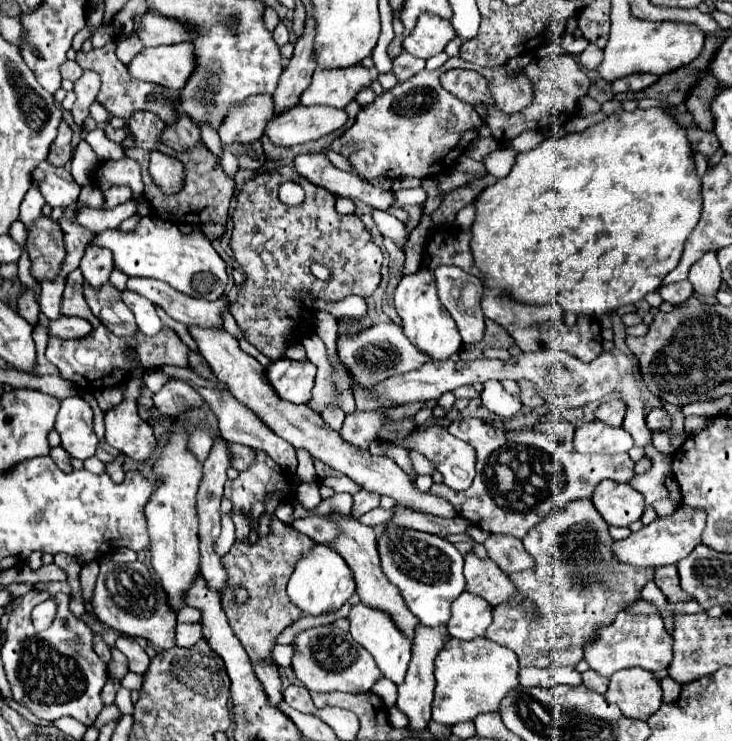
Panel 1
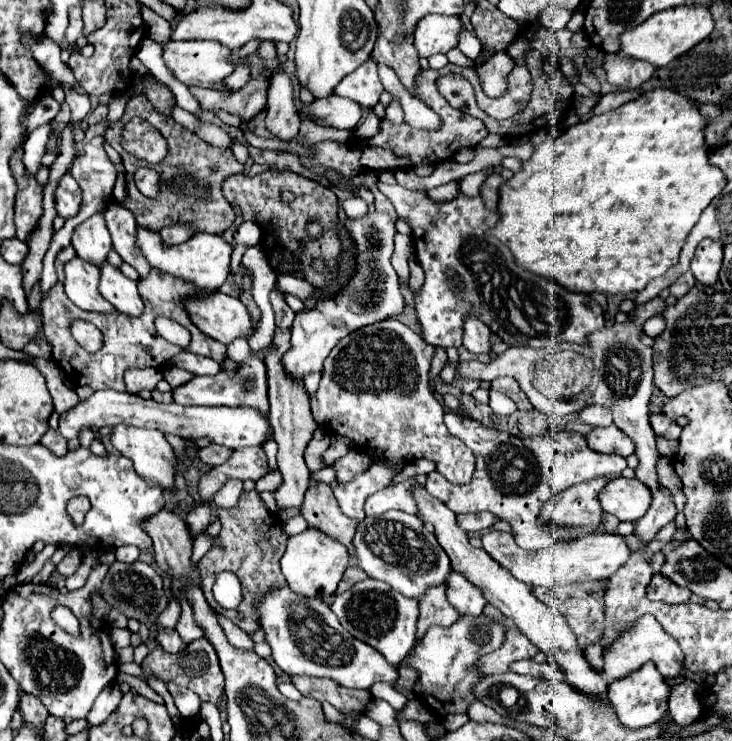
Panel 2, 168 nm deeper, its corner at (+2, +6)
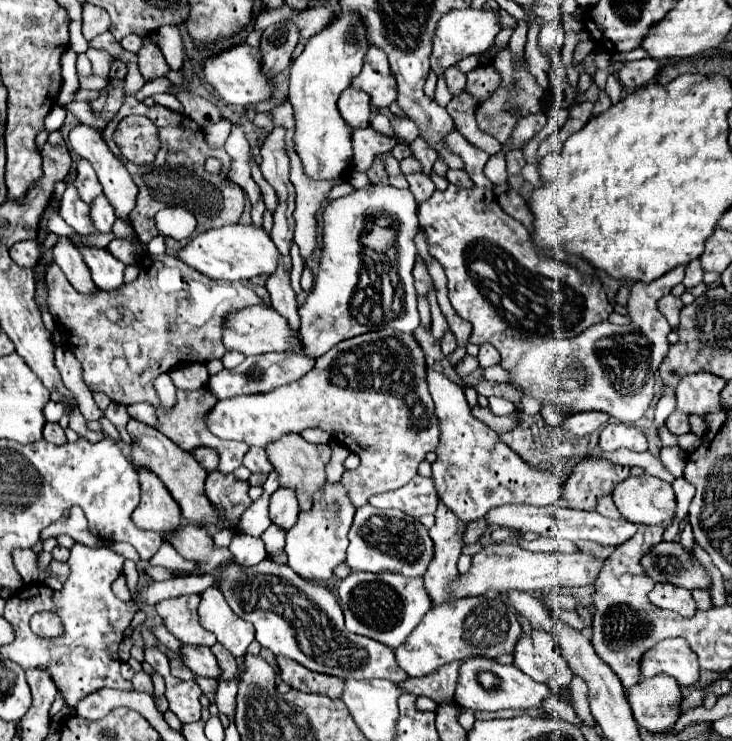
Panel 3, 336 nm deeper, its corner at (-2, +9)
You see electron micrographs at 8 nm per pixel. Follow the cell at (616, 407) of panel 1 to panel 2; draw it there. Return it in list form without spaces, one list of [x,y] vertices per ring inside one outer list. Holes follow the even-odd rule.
[[[587,406],[585,410],[581,410],[579,422],[589,424],[593,428],[597,428],[597,426],[611,426],[613,424],[609,408],[599,408],[599,406]]]

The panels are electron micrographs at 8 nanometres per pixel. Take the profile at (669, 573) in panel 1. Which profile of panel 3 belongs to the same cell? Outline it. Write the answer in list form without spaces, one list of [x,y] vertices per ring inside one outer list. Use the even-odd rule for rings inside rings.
[[[657,583],[653,587],[653,591],[649,593],[649,599],[653,605],[661,607],[661,609],[671,609],[677,611],[683,617],[693,617],[697,607],[695,601],[691,597],[691,591],[671,585],[671,583]]]

